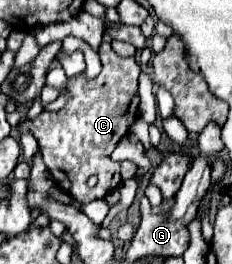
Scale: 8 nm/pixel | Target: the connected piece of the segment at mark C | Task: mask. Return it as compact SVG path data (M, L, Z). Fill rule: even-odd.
M105 41L99 45L99 57L103 67L95 79L87 79L85 73L67 79L65 95L69 95L69 99L59 111L41 113L39 117L25 119L19 125L19 133L29 131L37 139L43 163L47 165L55 185L79 203L103 199L105 193L121 185L119 163L111 161L111 153L117 143L129 133L131 123L137 119L139 107L137 77L141 69L135 57L115 55L115 51L111 51L111 45ZM91 175L99 179L95 189L87 187L87 179Z

